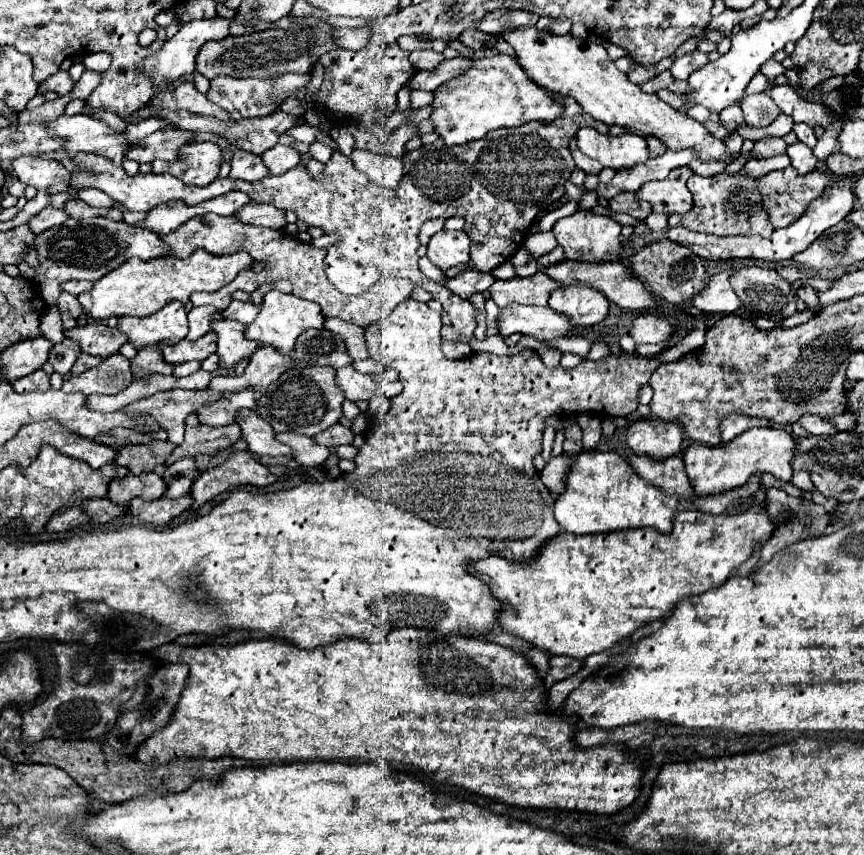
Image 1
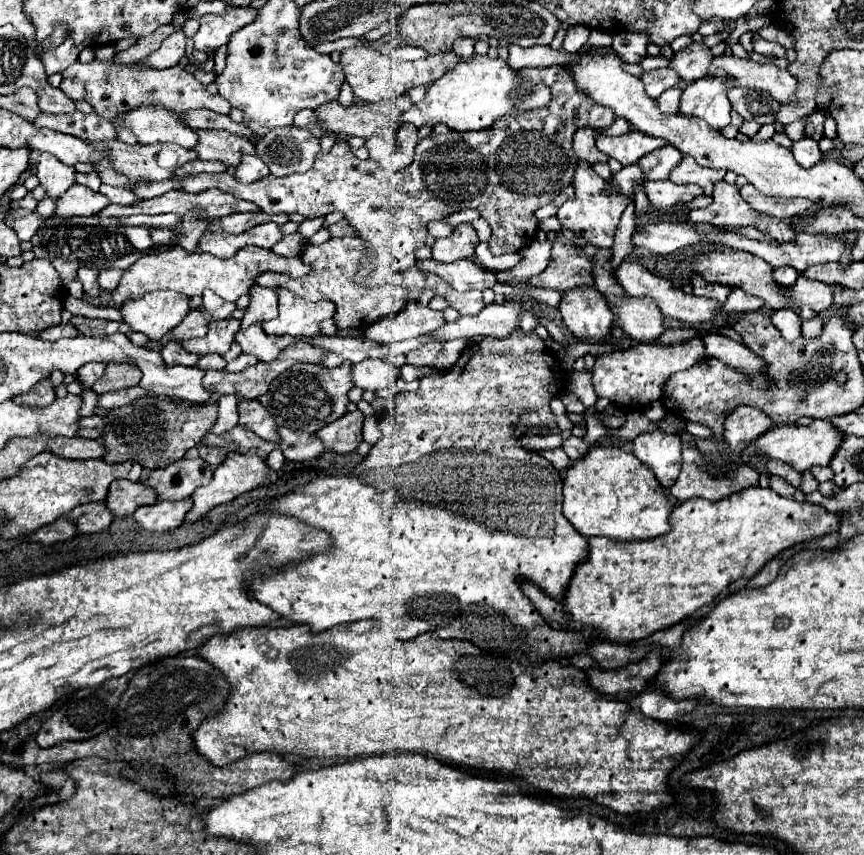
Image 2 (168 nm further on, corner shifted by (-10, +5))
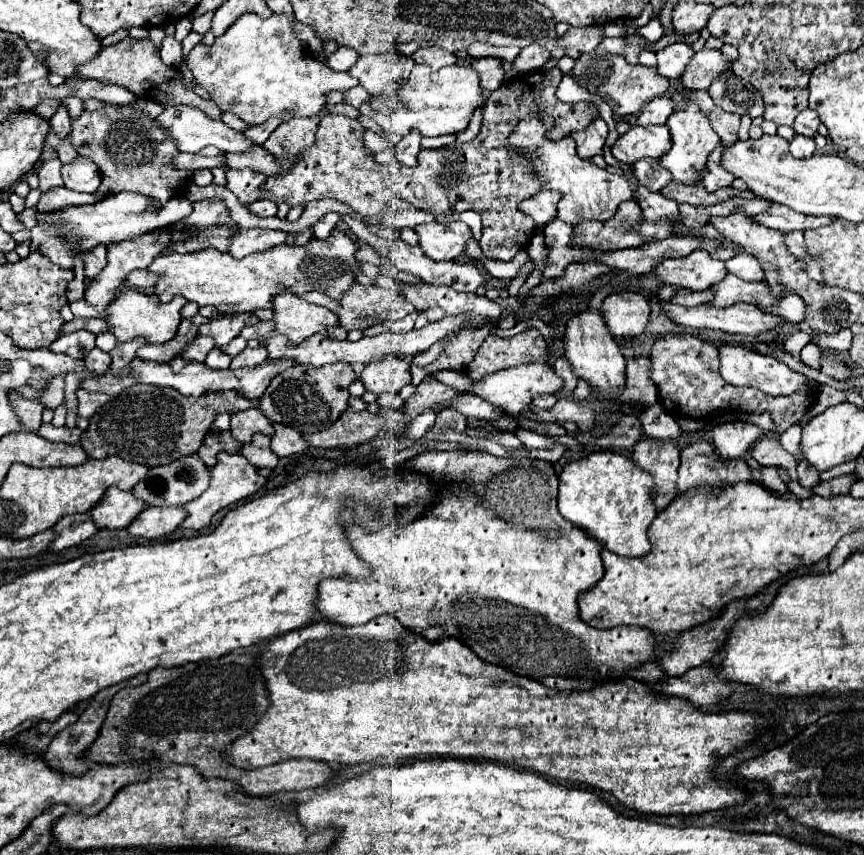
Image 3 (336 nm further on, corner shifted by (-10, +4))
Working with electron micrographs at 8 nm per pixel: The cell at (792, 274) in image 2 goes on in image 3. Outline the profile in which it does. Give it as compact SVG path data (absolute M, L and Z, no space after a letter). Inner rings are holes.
M739 253L733 259L725 261L725 265L727 265L729 273L733 273L741 279L747 279L747 281L761 281L765 277L761 271L761 265L749 253Z

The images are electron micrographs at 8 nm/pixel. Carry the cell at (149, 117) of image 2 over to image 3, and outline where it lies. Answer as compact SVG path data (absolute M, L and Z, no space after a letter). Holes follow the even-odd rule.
M167 107L159 117L157 121L161 121L161 125L169 131L169 137L175 139L177 147L181 151L187 151L187 153L197 153L199 149L207 147L207 145L213 145L221 151L227 151L227 153L237 153L237 151L249 151L255 143L245 137L241 131L235 131L231 127L227 127L221 119L211 119L207 117L205 113L201 113L199 109L193 109L193 107Z

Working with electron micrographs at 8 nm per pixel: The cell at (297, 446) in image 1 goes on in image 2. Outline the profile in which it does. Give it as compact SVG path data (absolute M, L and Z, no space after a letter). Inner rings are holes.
M277 428L281 442L279 448L283 450L283 456L293 462L305 462L315 460L325 452L323 442L317 438L317 434L307 434L303 430L289 430L289 428Z

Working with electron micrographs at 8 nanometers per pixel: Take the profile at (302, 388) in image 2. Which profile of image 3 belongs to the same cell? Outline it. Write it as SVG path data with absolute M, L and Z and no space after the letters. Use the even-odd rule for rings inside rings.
M333 363L325 367L293 365L273 379L259 401L259 409L271 423L285 423L299 433L315 433L329 427L349 407L349 385L353 381L355 373L349 363Z

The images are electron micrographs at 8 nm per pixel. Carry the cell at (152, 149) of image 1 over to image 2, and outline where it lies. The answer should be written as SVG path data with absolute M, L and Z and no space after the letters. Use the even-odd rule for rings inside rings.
M195 130L199 136L197 152L199 160L221 160L227 166L237 166L243 154L255 154L255 146L231 132L225 130Z

